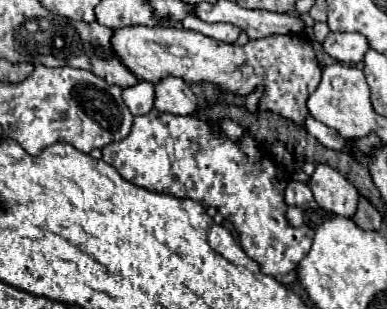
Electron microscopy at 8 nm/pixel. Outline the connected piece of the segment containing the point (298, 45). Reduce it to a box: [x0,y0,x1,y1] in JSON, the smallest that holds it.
[113,27,321,125]

